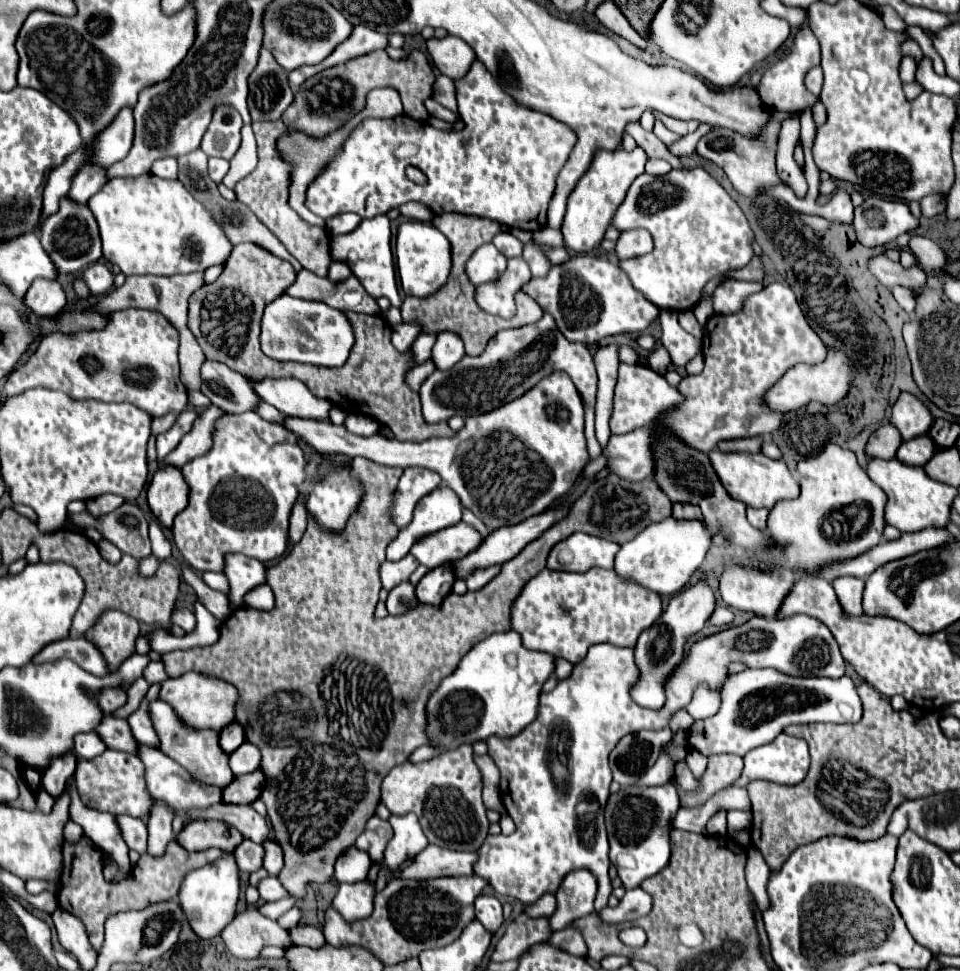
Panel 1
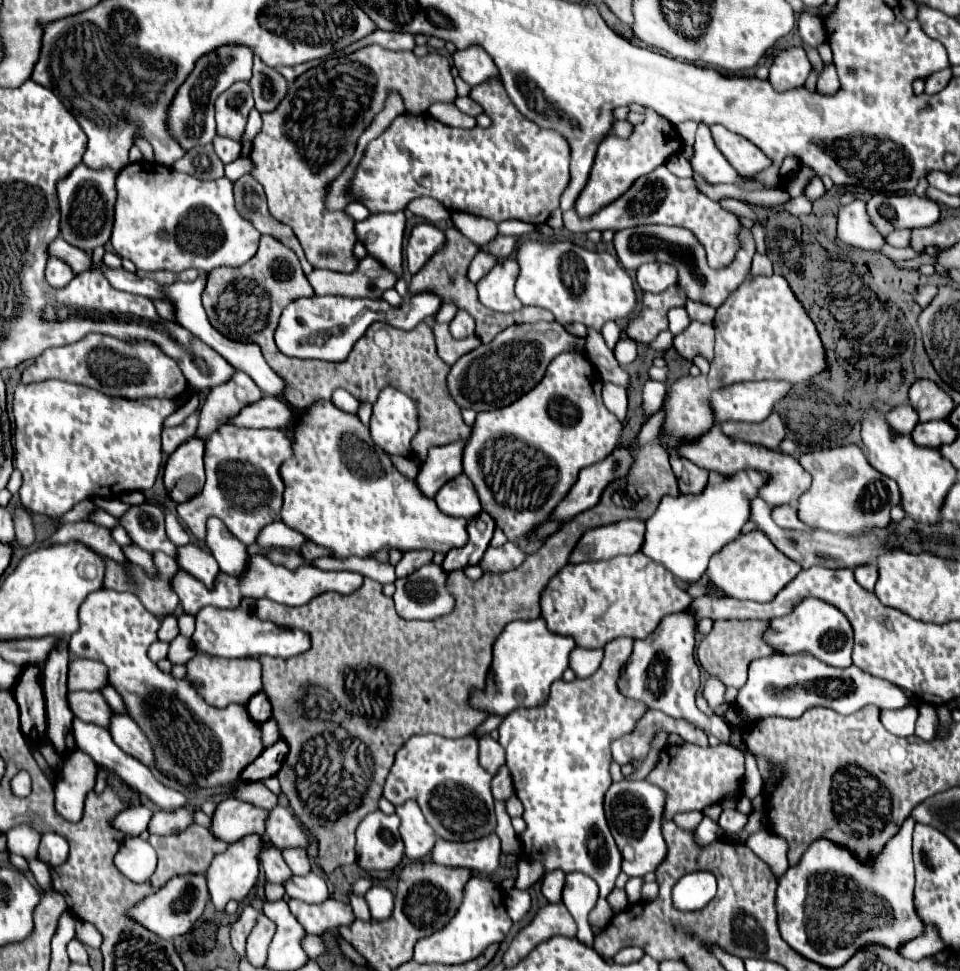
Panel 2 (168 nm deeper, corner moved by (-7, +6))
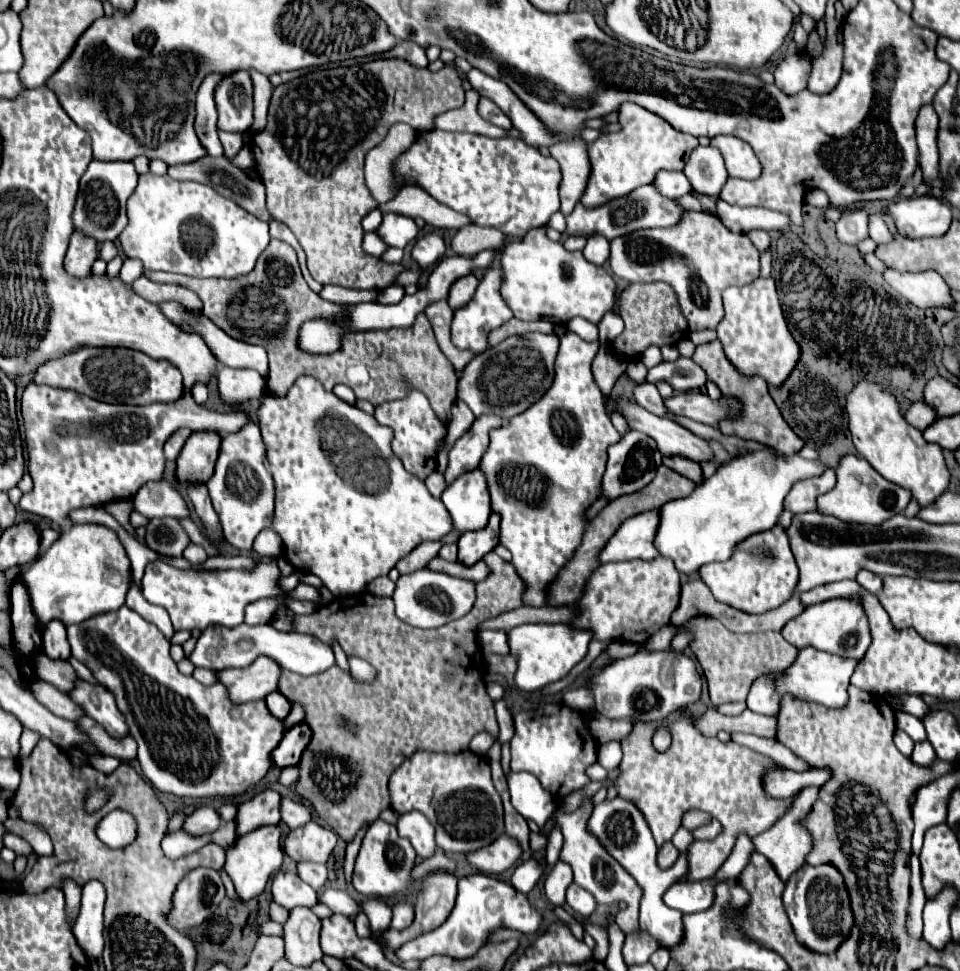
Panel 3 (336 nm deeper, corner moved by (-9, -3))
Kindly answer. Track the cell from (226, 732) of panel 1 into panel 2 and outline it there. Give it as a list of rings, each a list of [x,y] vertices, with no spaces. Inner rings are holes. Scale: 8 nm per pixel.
[[[258,693],[254,695],[248,705],[246,705],[246,711],[250,715],[250,719],[254,723],[264,723],[270,719],[270,703],[266,701],[266,695],[264,693]]]

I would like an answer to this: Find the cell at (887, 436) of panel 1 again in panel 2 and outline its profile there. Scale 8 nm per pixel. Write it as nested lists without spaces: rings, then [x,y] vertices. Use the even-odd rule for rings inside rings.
[[[900,405],[886,413],[886,421],[894,435],[910,435],[918,423],[918,415],[910,405]]]

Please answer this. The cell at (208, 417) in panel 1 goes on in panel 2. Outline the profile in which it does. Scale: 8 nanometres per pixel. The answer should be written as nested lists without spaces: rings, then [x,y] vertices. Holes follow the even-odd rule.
[[[236,371],[226,385],[218,385],[208,393],[204,405],[200,407],[200,423],[194,437],[208,441],[218,427],[226,425],[226,421],[236,417],[246,405],[260,399],[262,391],[258,385],[246,373]]]

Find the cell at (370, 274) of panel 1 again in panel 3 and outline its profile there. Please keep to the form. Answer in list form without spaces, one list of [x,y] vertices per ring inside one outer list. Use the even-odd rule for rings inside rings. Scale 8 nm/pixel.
[[[384,214],[382,226],[378,228],[378,234],[384,238],[384,242],[388,246],[396,246],[396,248],[404,248],[408,242],[412,242],[418,234],[418,226],[414,222],[414,218],[410,216],[402,216],[402,214]]]

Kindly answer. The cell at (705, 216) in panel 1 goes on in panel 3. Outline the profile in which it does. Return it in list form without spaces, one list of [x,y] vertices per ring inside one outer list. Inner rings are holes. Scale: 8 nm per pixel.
[[[648,184],[648,186],[636,188],[628,196],[614,198],[602,206],[596,206],[596,208],[584,208],[578,202],[576,208],[572,210],[572,214],[566,216],[566,224],[568,224],[566,232],[570,236],[586,236],[586,238],[598,232],[604,238],[612,240],[612,238],[624,236],[624,234],[628,234],[632,230],[640,230],[640,228],[668,228],[680,220],[682,212],[684,212],[684,208],[676,206],[674,200],[658,194],[656,188]]]

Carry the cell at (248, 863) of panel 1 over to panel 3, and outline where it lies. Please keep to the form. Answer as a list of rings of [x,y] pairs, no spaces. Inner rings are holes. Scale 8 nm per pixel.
[[[278,872],[272,878],[272,894],[274,902],[284,906],[286,910],[292,910],[296,906],[312,908],[318,904],[316,890],[302,882],[296,874],[290,872]]]

